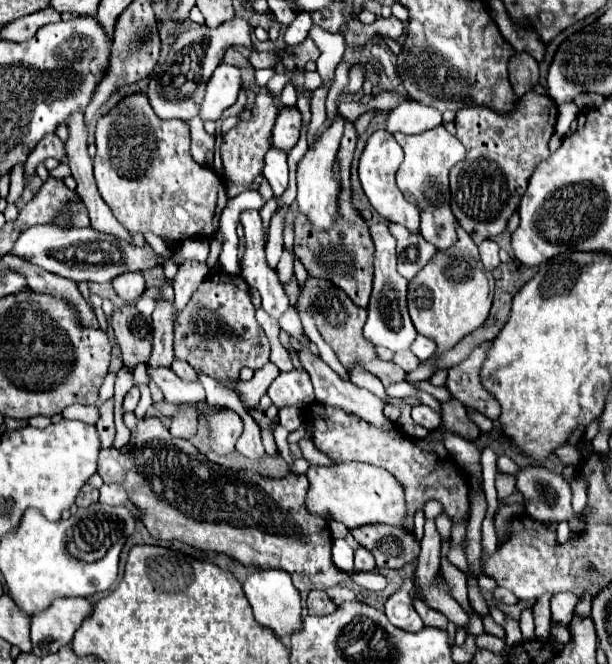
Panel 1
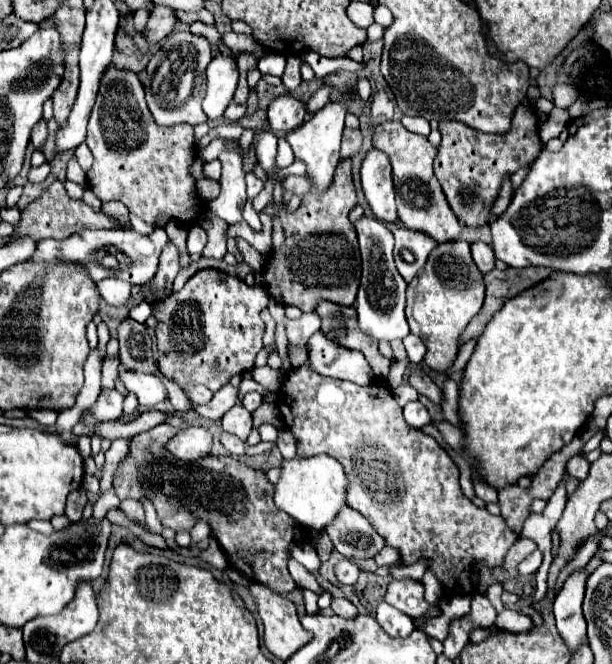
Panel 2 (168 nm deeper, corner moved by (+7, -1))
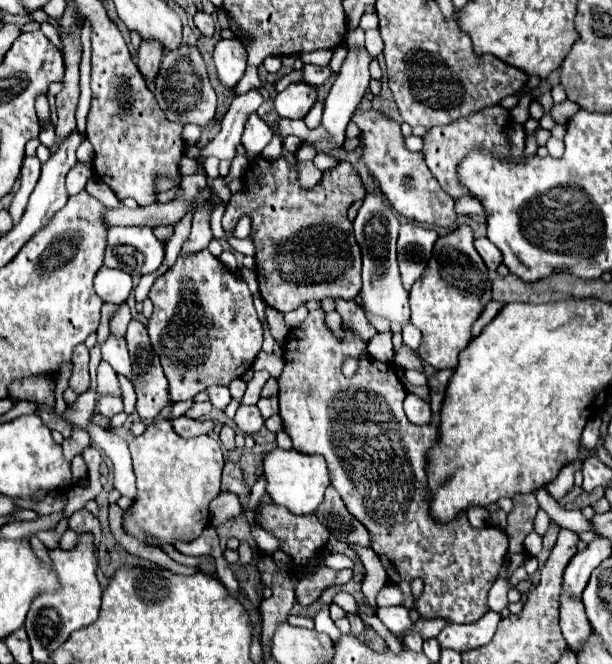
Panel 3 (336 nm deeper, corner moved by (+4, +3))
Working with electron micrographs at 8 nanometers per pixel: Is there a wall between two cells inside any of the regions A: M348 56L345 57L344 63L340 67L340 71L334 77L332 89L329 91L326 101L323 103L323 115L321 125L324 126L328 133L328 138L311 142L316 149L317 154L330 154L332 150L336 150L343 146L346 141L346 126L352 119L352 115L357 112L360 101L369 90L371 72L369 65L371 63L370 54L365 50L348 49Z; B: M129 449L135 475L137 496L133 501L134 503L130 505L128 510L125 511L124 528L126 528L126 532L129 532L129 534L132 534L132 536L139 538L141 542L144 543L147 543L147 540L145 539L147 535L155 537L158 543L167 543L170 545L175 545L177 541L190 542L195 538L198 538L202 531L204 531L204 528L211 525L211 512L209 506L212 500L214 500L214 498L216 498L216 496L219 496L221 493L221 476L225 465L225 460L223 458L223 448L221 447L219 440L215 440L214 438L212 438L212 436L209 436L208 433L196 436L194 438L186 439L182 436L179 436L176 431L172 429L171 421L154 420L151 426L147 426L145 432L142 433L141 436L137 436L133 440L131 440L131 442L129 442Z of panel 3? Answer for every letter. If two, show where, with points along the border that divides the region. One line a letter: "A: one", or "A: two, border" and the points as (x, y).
A: one
B: one

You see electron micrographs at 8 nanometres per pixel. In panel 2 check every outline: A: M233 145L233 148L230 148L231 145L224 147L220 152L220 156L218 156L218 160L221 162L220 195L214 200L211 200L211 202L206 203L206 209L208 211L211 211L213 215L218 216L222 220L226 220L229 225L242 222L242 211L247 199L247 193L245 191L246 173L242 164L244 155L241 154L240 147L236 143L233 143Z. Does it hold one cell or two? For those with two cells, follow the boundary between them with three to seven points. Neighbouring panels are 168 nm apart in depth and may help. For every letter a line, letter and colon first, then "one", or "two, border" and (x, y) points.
A: one

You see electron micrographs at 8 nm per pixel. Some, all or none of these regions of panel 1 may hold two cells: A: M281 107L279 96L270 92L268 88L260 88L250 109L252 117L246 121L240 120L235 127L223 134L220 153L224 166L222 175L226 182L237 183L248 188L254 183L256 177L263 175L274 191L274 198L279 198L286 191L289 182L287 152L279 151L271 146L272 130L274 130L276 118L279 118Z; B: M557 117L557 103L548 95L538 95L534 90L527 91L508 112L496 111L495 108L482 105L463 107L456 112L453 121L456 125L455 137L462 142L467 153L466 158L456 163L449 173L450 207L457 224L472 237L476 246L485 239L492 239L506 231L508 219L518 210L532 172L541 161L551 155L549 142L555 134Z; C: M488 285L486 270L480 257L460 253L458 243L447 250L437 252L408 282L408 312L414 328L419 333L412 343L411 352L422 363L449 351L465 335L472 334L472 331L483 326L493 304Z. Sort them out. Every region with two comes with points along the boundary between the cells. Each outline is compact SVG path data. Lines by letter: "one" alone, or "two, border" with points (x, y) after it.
A: two, border (270, 145), (263, 158), (261, 174)
B: one
C: two, border (418, 334), (427, 336), (436, 345), (435, 355)

